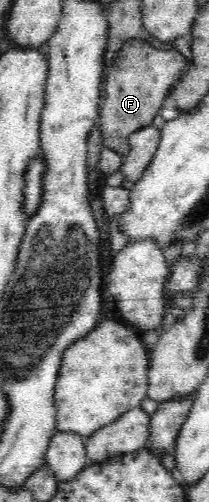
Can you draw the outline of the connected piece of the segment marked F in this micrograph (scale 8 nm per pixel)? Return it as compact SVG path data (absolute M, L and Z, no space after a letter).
M137 37L126 40L105 70L98 121L103 146L125 157L130 150L130 134L152 124L174 82L183 76L184 66L186 60L176 49L156 49Z

